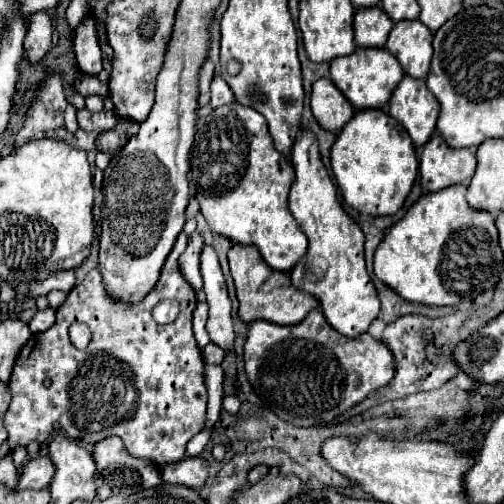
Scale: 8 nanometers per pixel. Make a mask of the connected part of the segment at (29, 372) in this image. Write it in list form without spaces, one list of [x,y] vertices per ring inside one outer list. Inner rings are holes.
[[[180,232],[174,250],[168,256],[168,264],[164,264],[160,284],[156,284],[156,288],[140,304],[124,304],[124,308],[116,308],[116,304],[112,304],[112,300],[104,296],[104,284],[100,284],[98,270],[90,270],[86,278],[68,292],[68,298],[56,310],[54,326],[46,332],[34,334],[28,340],[16,360],[12,378],[8,382],[12,390],[12,402],[4,416],[4,424],[10,434],[10,454],[14,452],[14,448],[26,448],[30,442],[38,442],[40,446],[44,446],[50,440],[52,426],[60,424],[70,438],[78,438],[88,444],[96,444],[108,436],[118,436],[132,456],[148,458],[158,466],[182,460],[186,456],[188,440],[204,430],[208,402],[202,366],[204,358],[192,334],[196,292],[184,280],[178,268],[178,256],[186,250],[186,246],[188,236]],[[164,298],[178,300],[180,314],[172,324],[160,326],[152,320],[152,308]],[[72,322],[84,322],[92,330],[94,338],[86,350],[76,350],[72,346],[68,336],[68,328]]]

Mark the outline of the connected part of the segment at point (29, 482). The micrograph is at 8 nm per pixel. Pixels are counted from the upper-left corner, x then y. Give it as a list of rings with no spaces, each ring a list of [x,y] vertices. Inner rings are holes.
[[[42,454],[42,456],[36,456],[32,460],[28,460],[24,464],[24,470],[20,474],[20,484],[18,484],[18,490],[26,490],[26,488],[46,488],[50,484],[54,476],[54,464],[52,460]]]

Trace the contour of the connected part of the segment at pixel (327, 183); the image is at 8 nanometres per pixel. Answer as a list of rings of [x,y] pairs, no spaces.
[[[302,130],[302,134],[292,144],[290,160],[294,166],[294,184],[290,188],[290,212],[308,236],[306,254],[290,270],[292,282],[298,290],[312,294],[320,302],[326,320],[340,334],[354,338],[366,332],[380,312],[376,288],[366,272],[364,234],[338,202],[334,182],[330,180],[328,170],[322,162],[314,132]]]

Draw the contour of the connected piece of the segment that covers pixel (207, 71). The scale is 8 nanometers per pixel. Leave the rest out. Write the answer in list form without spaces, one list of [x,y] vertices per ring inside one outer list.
[[[207,59],[204,62],[204,68],[200,70],[200,100],[198,100],[198,107],[204,107],[210,102],[210,80],[212,80],[212,72],[214,72],[214,64]]]

